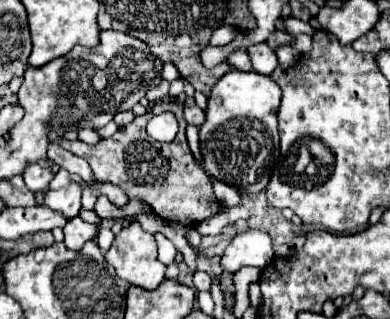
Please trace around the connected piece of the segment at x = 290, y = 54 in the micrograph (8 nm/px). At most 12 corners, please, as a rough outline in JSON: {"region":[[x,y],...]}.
{"region":[[292,45],[278,47],[278,63],[284,69],[300,59]]}

